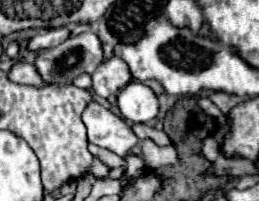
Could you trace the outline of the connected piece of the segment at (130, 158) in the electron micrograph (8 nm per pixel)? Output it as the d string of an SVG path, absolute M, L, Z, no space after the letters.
M91 101L83 111L83 123L87 125L89 143L105 147L127 159L131 177L139 177L145 173L143 157L131 153L131 149L139 145L139 139L121 117L117 117L97 101Z

